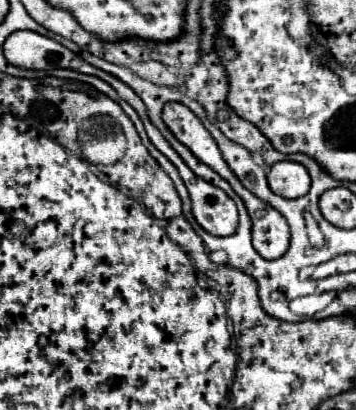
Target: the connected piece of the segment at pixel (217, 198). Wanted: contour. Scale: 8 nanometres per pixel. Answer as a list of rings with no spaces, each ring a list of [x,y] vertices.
[[[97,70],[97,76],[99,76],[101,80],[105,80],[107,84],[111,84],[111,86],[117,90],[119,98],[123,98],[127,104],[131,104],[131,106],[135,108],[135,112],[139,114],[139,118],[141,118],[141,122],[143,122],[143,126],[145,126],[145,132],[147,132],[149,140],[153,142],[153,146],[155,146],[161,154],[165,154],[165,156],[175,164],[175,168],[179,170],[179,174],[181,174],[181,178],[183,178],[183,182],[185,182],[185,186],[187,186],[187,190],[189,190],[191,210],[193,210],[193,218],[197,220],[197,224],[199,224],[203,230],[207,230],[209,234],[213,234],[213,236],[231,236],[231,234],[237,230],[237,208],[235,208],[235,202],[233,202],[223,190],[219,190],[219,188],[215,188],[213,184],[209,184],[209,182],[197,178],[197,176],[189,170],[189,166],[187,166],[187,164],[179,158],[179,154],[167,144],[167,140],[161,136],[161,132],[151,124],[151,120],[147,118],[147,112],[145,112],[145,106],[143,106],[141,98],[139,98],[127,84],[123,84],[121,80],[117,80],[115,76],[109,76],[109,74],[103,72],[103,70]]]

